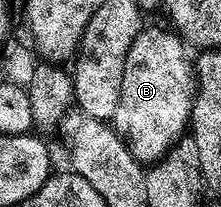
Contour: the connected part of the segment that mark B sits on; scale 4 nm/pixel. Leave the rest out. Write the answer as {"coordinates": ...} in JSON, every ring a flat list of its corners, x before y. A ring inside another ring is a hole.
{"coordinates":[[147,26,128,49,127,60,124,61,123,85,120,89,119,108,112,120,119,135,130,146,130,152,143,165,153,164,162,158,174,143,181,138,189,128,190,114,194,104,194,69,191,56,186,56,188,47,173,30,161,31,158,27]]}

